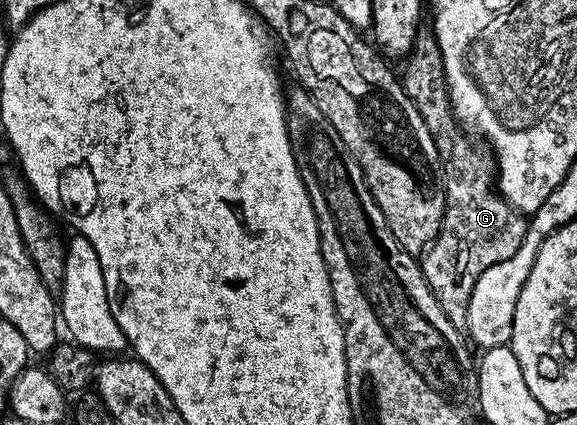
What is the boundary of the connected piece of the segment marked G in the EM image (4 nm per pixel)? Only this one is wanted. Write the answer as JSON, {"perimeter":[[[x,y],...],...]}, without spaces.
{"perimeter":[[[431,33],[417,35],[416,44],[412,47],[412,54],[407,56],[404,65],[404,75],[402,71],[404,89],[413,99],[413,103],[417,106],[423,120],[426,121],[426,125],[429,126],[430,133],[433,134],[433,139],[443,158],[445,217],[436,239],[422,255],[422,270],[428,288],[434,293],[442,313],[446,313],[448,320],[457,329],[460,329],[467,324],[470,293],[474,293],[474,285],[478,281],[478,277],[482,277],[482,273],[486,273],[486,269],[490,269],[498,261],[506,261],[506,257],[514,257],[514,253],[518,253],[518,245],[522,245],[528,232],[528,219],[516,208],[511,207],[500,194],[496,181],[495,155],[487,146],[481,145],[479,142],[471,143],[467,139],[469,136],[456,122],[456,114],[452,112],[452,102],[448,96],[448,83],[444,79],[442,53],[436,44],[435,35]]]}

